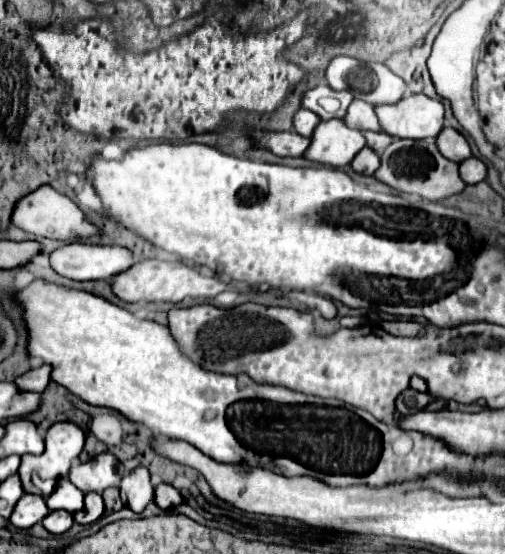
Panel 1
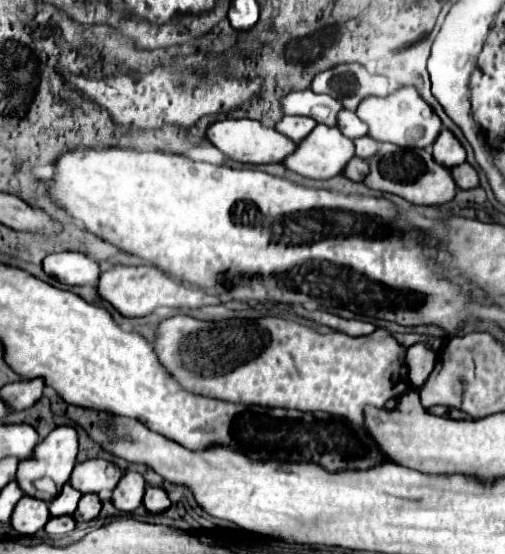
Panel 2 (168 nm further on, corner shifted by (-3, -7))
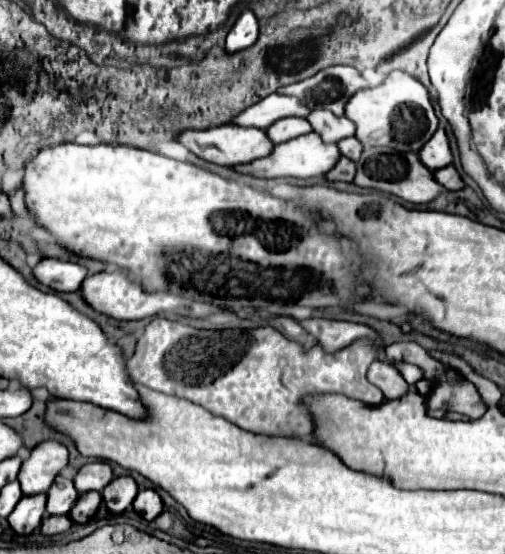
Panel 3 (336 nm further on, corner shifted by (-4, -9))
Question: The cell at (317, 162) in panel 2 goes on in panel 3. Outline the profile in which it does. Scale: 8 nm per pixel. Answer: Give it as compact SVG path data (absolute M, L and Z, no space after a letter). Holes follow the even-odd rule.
M310 132L304 136L298 136L290 142L282 142L276 146L276 150L268 158L260 158L256 162L250 162L250 166L234 166L238 172L252 174L258 178L282 178L282 176L294 176L294 178L316 178L316 176L326 176L332 166L338 164L342 152L338 144L326 144L320 134Z

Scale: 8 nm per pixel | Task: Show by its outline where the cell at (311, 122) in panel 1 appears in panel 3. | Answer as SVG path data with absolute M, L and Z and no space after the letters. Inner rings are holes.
M284 118L266 130L266 134L274 140L274 144L288 142L288 140L308 134L308 132L312 132L312 126L306 118Z

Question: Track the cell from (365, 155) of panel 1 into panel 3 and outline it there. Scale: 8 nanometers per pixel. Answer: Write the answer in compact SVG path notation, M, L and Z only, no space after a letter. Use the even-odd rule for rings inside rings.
M346 156L340 158L340 162L328 172L328 180L334 182L334 180L342 180L342 182L352 182L356 176L356 162L348 160Z

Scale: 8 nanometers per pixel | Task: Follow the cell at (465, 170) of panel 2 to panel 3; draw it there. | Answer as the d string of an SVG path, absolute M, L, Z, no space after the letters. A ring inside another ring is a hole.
M446 166L444 170L436 170L436 180L446 186L446 190L462 190L464 188L464 180L460 178L460 174L456 172L454 166Z

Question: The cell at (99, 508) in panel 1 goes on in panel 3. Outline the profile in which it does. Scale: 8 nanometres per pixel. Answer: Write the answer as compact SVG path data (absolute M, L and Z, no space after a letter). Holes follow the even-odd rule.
M88 492L88 494L80 494L80 502L76 502L76 506L70 510L70 518L76 524L86 524L94 512L98 510L102 502L102 496L98 492Z

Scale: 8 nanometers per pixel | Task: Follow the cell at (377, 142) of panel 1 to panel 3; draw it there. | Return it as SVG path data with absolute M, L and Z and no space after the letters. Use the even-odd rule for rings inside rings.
M352 136L352 138L344 138L344 140L338 142L338 146L340 146L342 156L358 162L358 158L360 158L360 154L362 154L362 144L360 144L358 138L354 138L354 136Z

